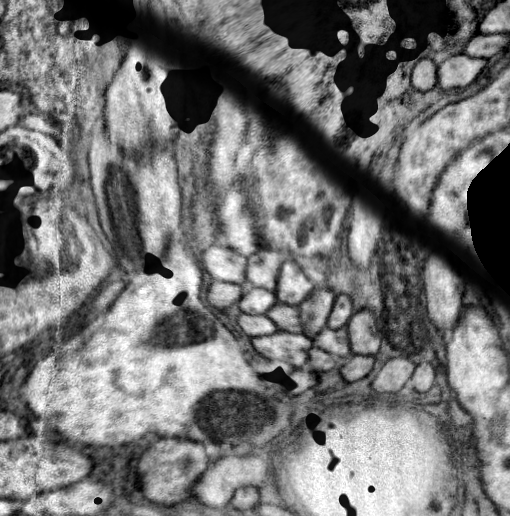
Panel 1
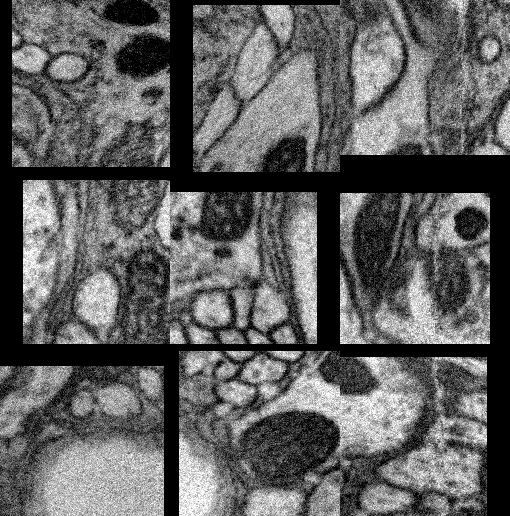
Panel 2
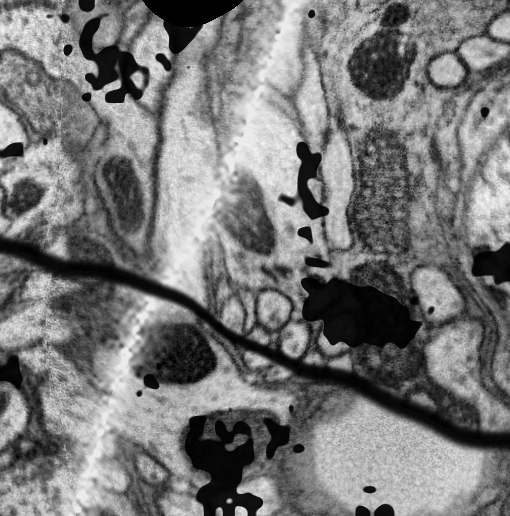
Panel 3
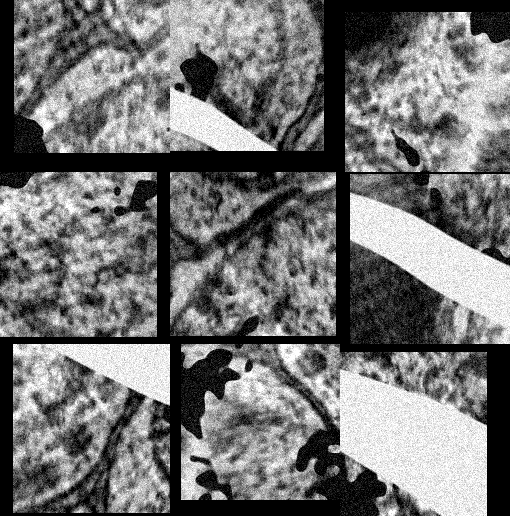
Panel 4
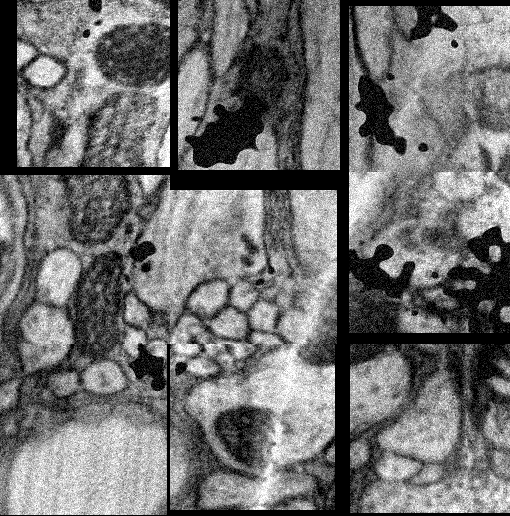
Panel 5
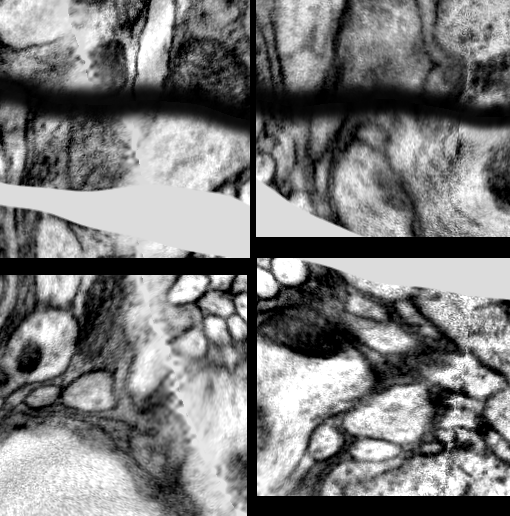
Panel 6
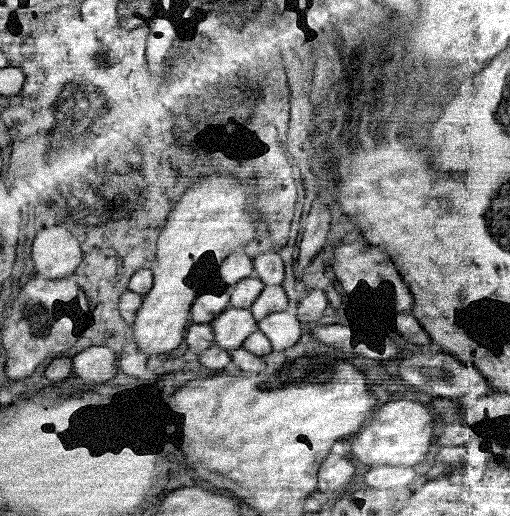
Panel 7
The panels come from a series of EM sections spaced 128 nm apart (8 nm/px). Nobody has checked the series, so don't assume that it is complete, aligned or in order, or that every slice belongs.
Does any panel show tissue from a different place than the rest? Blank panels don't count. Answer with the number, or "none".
4

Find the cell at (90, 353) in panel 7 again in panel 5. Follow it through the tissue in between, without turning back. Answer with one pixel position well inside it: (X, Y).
(103, 377)

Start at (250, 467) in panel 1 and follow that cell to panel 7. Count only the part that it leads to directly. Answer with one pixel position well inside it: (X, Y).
(192, 510)

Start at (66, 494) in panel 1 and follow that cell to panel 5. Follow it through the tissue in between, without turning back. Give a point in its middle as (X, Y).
(392, 468)

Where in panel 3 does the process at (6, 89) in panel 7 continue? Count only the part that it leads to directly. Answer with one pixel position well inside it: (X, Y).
(446, 70)

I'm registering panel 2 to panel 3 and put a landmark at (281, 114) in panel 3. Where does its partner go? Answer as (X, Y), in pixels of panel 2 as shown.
(258, 94)

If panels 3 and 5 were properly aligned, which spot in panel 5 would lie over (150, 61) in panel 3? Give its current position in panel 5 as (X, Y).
(372, 54)

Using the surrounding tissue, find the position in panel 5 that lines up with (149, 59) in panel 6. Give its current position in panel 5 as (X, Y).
(192, 51)

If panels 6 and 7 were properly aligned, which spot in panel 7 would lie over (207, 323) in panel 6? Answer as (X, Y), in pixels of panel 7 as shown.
(230, 349)

